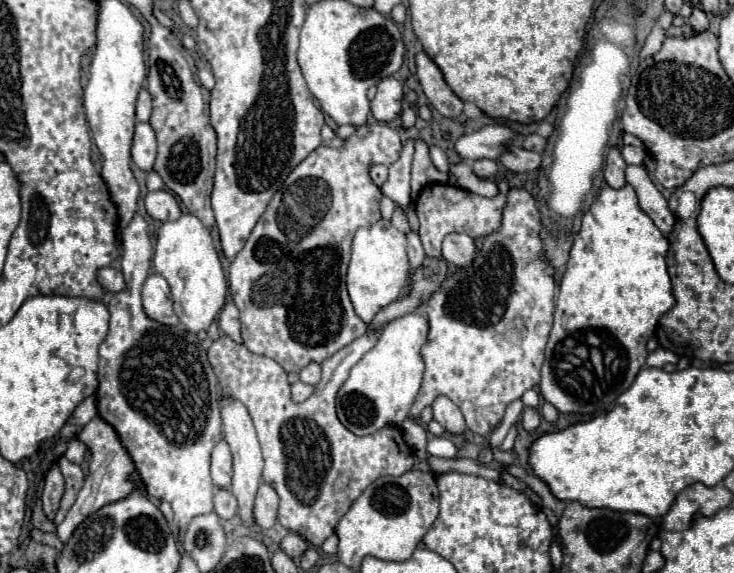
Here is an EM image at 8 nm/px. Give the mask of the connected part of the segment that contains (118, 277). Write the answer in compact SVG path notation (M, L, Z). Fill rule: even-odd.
M103 268L103 270L99 270L97 280L99 280L99 284L101 284L105 290L109 290L109 292L113 292L113 294L117 294L117 292L121 292L121 290L125 288L123 272L121 272L121 270L115 270L115 268Z

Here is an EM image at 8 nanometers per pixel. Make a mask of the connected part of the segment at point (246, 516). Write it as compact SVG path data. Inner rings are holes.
M221 400L221 418L223 418L223 436L225 442L231 448L233 454L233 484L231 484L231 492L239 502L239 516L241 522L245 526L253 526L255 518L253 518L253 502L255 502L255 494L257 488L261 484L261 470L263 470L263 458L261 458L261 448L257 442L257 434L251 422L251 416L247 412L247 408L243 408L243 404L239 404L237 400Z

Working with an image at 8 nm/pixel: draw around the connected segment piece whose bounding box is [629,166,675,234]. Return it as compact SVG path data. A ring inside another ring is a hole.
M629 166L629 184L635 188L641 210L655 222L655 226L663 234L669 234L675 224L675 216L667 208L667 200L655 188L655 184L651 182L651 178L643 166L635 166L635 168Z

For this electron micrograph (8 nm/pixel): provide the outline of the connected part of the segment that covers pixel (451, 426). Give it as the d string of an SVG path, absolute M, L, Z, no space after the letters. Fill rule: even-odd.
M439 396L439 400L435 400L433 418L445 428L447 434L463 434L467 430L463 414L451 400L447 400L447 396Z

